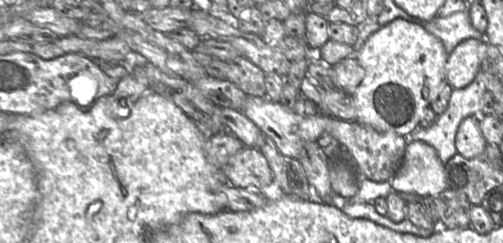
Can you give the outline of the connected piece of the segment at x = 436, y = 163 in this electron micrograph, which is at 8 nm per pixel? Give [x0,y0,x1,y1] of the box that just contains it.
[389,141,447,197]

